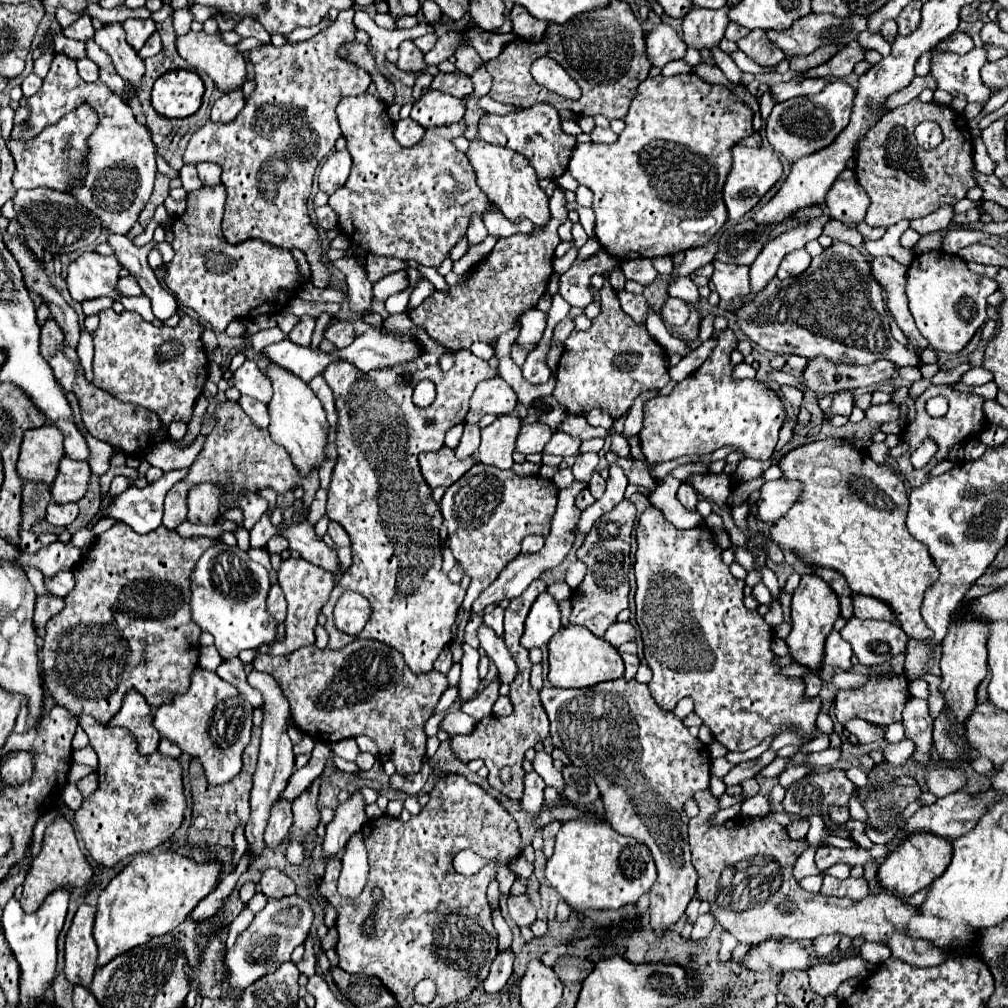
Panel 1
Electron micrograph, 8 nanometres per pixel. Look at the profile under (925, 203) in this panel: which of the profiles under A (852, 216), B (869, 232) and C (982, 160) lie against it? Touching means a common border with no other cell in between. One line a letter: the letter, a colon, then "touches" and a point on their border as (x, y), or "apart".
A: touches (867, 196)
B: touches (874, 226)
C: touches (972, 153)

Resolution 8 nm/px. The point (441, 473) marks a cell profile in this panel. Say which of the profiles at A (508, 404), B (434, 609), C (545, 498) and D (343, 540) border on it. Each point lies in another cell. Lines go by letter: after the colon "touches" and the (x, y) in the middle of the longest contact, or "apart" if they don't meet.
A: apart
B: touches (420, 465)
C: touches (462, 476)
D: apart

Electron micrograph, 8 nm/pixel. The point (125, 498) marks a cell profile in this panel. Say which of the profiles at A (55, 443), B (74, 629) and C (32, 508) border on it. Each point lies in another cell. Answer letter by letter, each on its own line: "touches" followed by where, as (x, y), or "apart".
A: apart
B: touches (138, 532)
C: apart

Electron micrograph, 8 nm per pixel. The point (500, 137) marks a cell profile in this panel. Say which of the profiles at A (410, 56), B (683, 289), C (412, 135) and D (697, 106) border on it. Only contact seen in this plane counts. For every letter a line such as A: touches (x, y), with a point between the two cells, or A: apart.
A: apart
B: apart
C: apart
D: touches (570, 156)

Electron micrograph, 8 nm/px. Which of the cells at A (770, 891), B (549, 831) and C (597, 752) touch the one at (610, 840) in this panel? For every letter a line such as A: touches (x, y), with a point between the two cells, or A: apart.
A: apart
B: touches (554, 840)
C: touches (638, 841)

